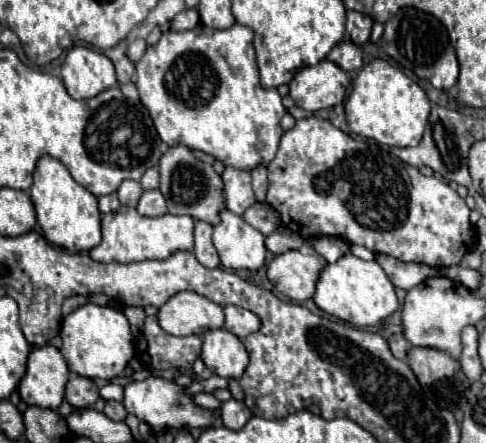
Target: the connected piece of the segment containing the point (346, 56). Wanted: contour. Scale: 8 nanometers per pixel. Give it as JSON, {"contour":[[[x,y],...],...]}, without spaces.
{"contour":[[[342,41],[338,43],[328,55],[326,55],[328,61],[336,63],[342,71],[346,73],[354,73],[362,67],[362,51],[358,45],[354,45],[352,41]]]}

